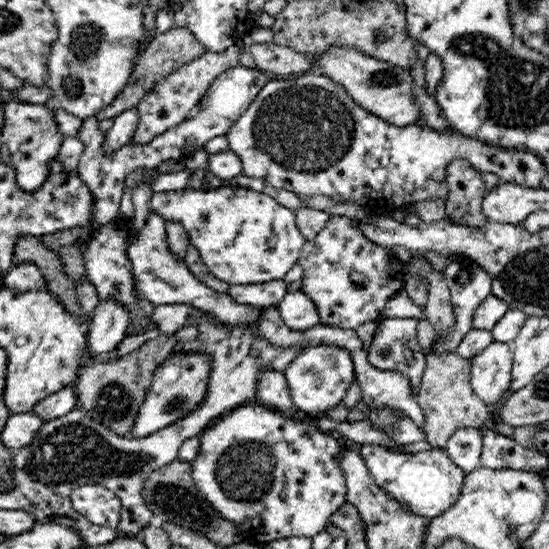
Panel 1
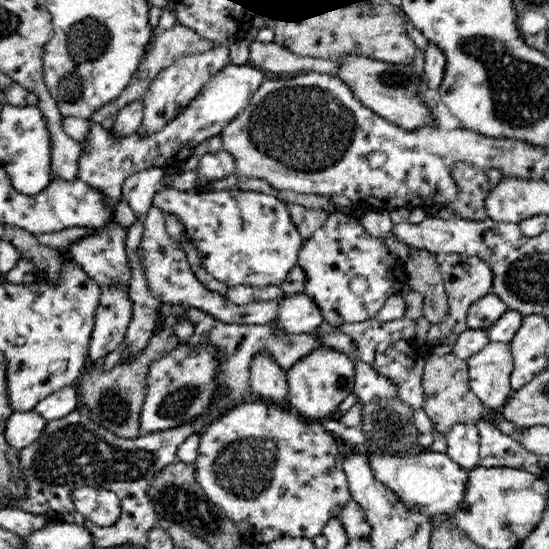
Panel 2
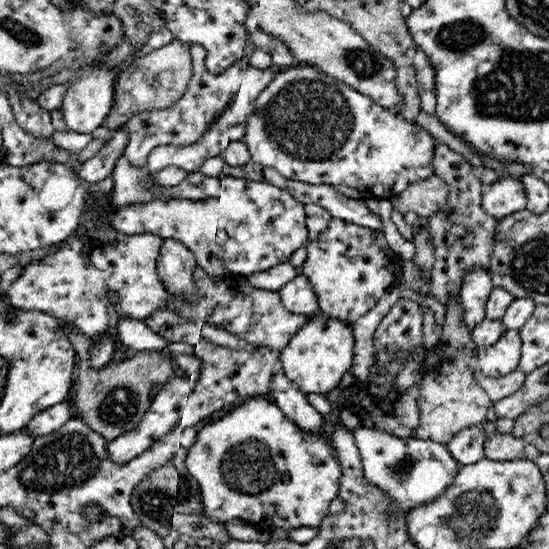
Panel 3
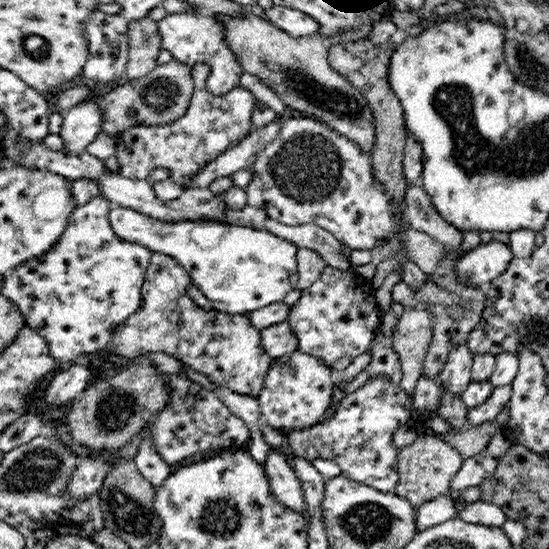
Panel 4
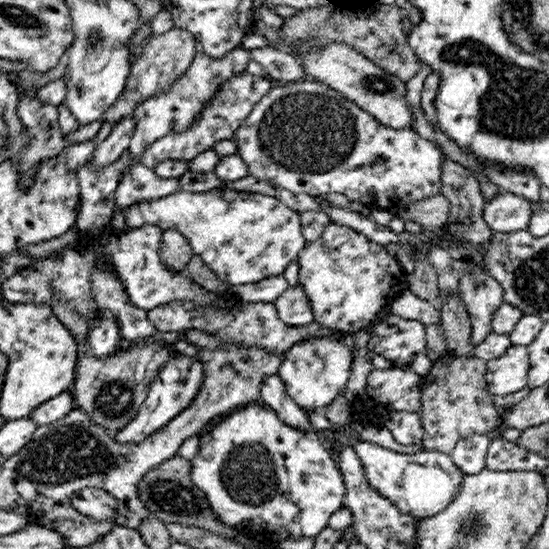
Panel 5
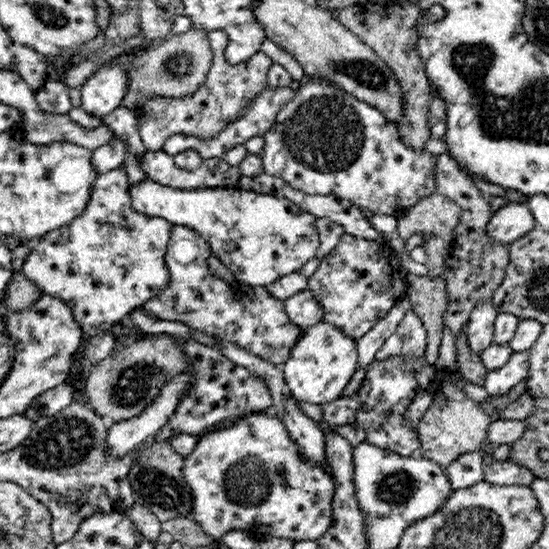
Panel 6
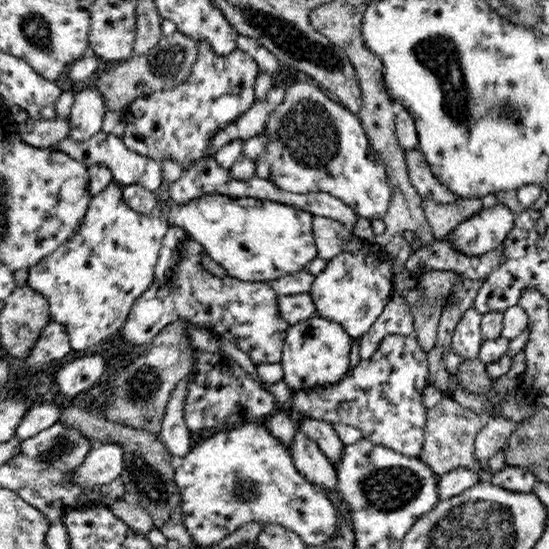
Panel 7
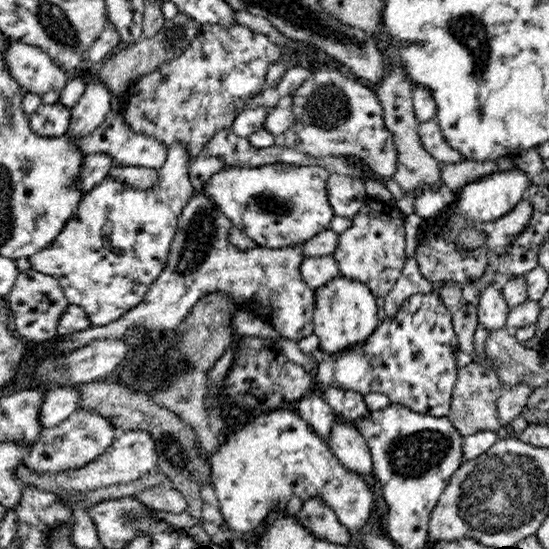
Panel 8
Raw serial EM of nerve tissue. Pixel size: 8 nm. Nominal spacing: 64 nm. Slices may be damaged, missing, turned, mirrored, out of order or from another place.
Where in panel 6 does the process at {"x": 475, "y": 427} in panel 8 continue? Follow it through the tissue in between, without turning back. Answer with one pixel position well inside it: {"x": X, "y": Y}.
{"x": 454, "y": 425}

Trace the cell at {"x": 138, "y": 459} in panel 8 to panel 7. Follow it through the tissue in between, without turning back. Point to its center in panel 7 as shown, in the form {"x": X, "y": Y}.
{"x": 105, "y": 465}

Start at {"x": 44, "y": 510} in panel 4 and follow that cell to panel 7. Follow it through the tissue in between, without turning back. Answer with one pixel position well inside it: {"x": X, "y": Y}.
{"x": 40, "y": 473}

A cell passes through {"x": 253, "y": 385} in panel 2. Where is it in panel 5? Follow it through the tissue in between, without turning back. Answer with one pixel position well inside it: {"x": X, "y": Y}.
{"x": 274, "y": 394}

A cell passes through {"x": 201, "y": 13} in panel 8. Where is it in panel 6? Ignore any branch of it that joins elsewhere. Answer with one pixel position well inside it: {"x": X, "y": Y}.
{"x": 214, "y": 3}

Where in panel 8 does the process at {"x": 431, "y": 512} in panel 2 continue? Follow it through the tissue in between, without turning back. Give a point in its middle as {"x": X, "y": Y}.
{"x": 417, "y": 455}

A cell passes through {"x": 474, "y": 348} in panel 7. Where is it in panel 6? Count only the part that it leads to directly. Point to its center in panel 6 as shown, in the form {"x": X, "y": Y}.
{"x": 481, "y": 327}

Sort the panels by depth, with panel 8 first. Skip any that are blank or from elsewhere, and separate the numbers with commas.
8, 7, 4, 6, 3, 5, 1, 2

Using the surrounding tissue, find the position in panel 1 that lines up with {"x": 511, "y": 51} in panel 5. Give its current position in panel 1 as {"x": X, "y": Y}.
{"x": 514, "y": 44}

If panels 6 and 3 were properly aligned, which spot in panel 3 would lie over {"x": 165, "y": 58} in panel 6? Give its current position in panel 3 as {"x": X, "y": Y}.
{"x": 146, "y": 73}

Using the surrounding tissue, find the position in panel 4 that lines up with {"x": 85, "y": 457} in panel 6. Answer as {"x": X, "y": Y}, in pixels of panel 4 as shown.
{"x": 59, "y": 486}

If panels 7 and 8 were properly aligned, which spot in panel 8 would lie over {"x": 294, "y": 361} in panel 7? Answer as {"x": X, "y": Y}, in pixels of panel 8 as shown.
{"x": 326, "y": 331}

